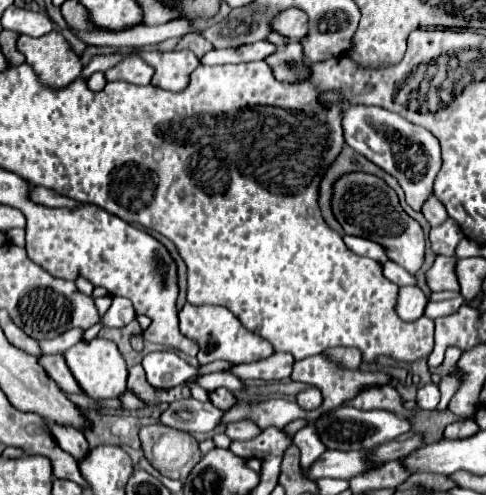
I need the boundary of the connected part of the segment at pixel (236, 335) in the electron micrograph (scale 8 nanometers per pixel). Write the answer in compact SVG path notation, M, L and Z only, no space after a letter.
M185 304L179 312L179 330L183 332L183 336L199 344L199 364L209 364L213 360L227 360L229 364L249 364L273 354L273 346L265 338L249 332L227 308L221 306Z

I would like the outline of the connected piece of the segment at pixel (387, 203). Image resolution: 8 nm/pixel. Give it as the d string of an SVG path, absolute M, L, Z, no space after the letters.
M353 172L345 174L335 182L333 190L333 214L341 222L345 234L369 238L373 242L379 242L385 250L389 260L397 262L411 274L417 274L417 270L425 262L425 238L423 230L417 220L413 220L397 200L395 190L391 190L381 178Z

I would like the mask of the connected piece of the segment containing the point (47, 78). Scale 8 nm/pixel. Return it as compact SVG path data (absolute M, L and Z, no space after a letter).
M55 30L39 38L21 34L17 48L27 58L27 64L35 68L35 72L47 86L63 88L81 74L83 64L79 56Z

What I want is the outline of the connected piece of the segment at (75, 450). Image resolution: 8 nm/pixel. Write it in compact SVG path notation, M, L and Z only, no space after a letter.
M47 422L51 434L55 436L55 440L59 442L59 446L69 452L77 462L85 460L89 454L89 444L85 440L85 436L75 430L75 428L65 428L65 426L55 426L55 422Z

